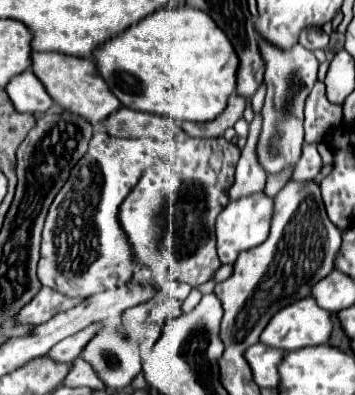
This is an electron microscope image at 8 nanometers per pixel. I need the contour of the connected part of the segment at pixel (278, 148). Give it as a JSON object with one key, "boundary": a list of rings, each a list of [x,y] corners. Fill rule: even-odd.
{"boundary":[[[260,40],[262,56],[266,58],[266,74],[264,82],[268,86],[264,108],[262,108],[262,134],[258,142],[258,160],[262,168],[268,174],[276,174],[286,166],[294,166],[300,160],[302,154],[302,142],[304,142],[304,130],[302,130],[302,110],[304,100],[310,94],[310,88],[316,82],[318,74],[318,60],[314,54],[300,44],[296,44],[292,50],[282,52],[278,48],[272,48],[268,42]]]}

